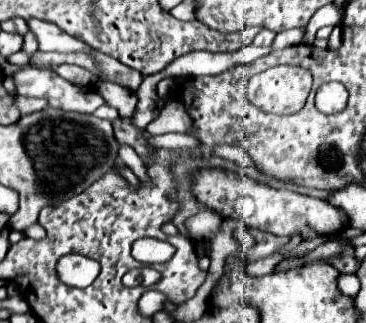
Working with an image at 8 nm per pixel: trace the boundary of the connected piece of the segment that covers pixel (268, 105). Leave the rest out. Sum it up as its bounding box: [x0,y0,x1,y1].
[247,66,311,114]

